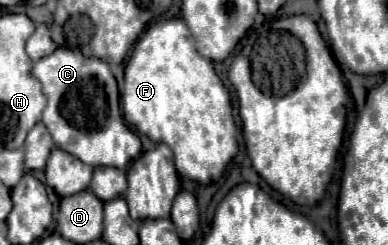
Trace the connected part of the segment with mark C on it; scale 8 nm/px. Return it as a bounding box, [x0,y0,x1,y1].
[31,48,141,168]

